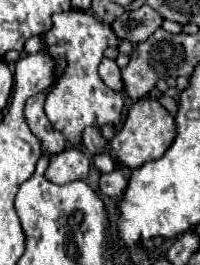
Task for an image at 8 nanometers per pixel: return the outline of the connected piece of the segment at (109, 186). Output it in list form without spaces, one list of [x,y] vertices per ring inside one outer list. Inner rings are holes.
[[[114,169],[112,173],[100,177],[100,191],[106,197],[120,197],[126,191],[126,185],[128,185],[128,177],[124,177],[120,169]]]

